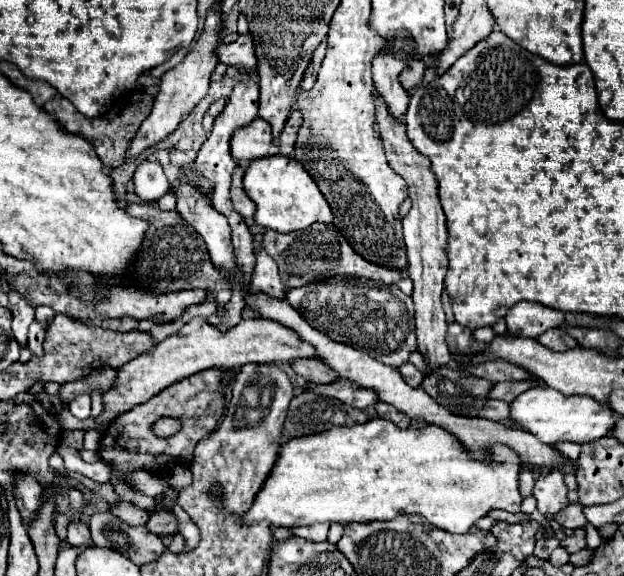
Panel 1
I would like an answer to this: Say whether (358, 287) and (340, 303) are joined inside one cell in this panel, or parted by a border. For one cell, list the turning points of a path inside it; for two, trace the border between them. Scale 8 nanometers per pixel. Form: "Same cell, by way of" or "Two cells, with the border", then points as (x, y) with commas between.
Same cell, by way of (342, 304)

